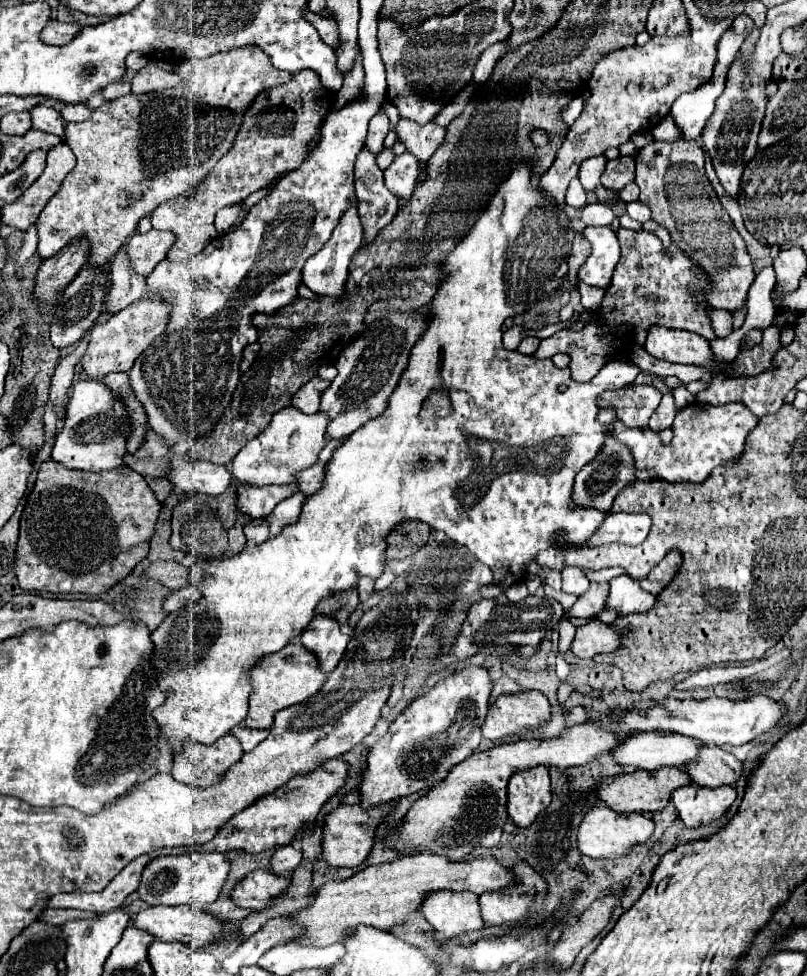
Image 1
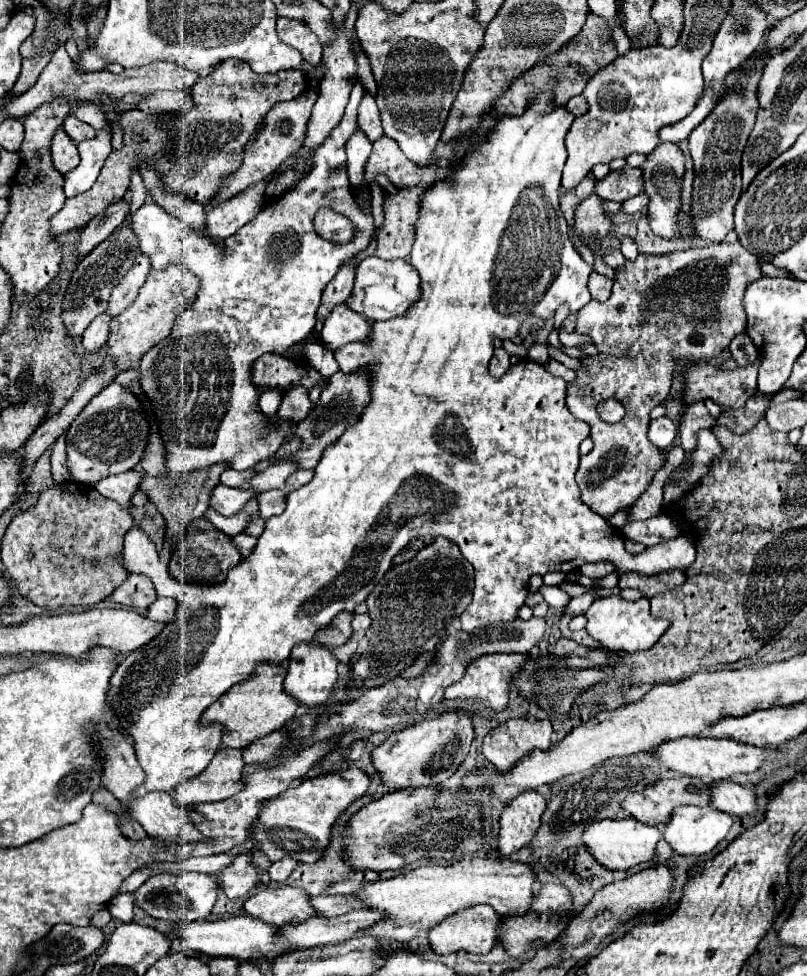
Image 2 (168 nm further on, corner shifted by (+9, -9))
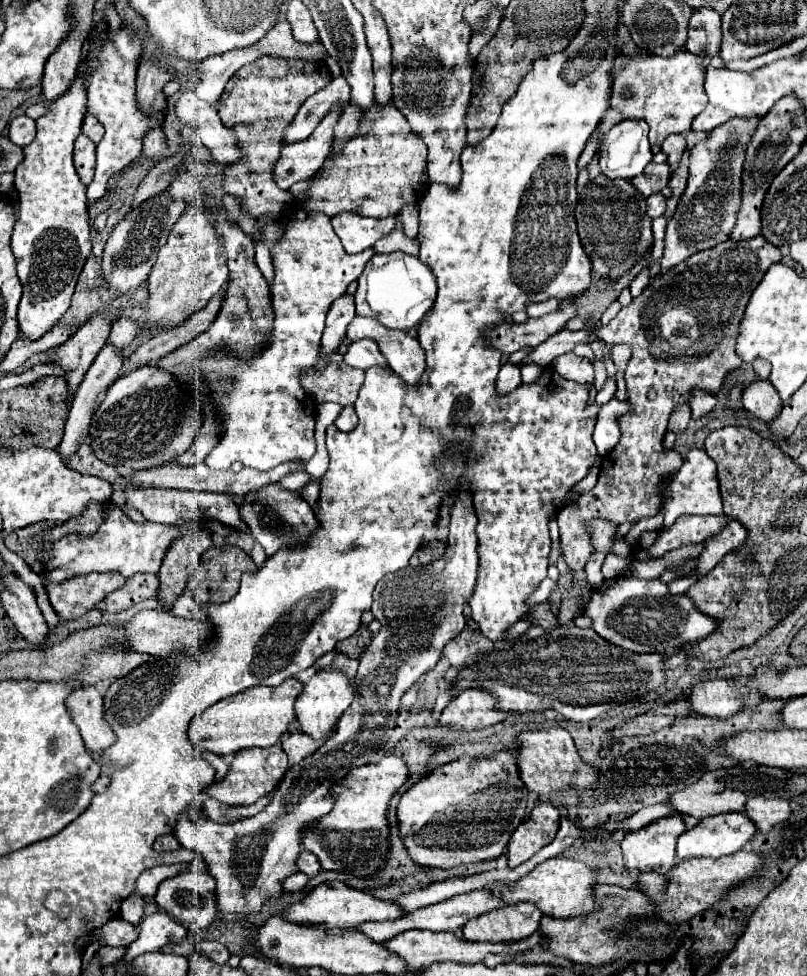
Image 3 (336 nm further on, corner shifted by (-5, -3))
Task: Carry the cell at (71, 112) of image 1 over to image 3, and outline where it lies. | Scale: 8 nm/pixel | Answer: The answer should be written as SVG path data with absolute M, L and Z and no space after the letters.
M86 115L84 125L82 125L82 133L88 135L94 143L98 143L104 137L104 125L94 115Z

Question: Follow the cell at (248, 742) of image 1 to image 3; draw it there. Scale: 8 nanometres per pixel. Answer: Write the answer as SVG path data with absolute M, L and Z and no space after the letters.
M292 731L292 733L286 733L286 735L282 735L282 739L280 739L280 745L282 745L282 749L286 751L286 755L288 755L288 759L290 759L290 767L294 765L294 763L300 763L302 759L306 759L308 755L312 755L314 751L318 751L318 747L324 743L326 739L318 739L318 741L314 741L314 739L310 739L310 735L306 735L306 733L302 733L302 731Z

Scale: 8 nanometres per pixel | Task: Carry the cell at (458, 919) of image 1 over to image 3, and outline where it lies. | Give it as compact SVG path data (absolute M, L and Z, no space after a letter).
M534 903L504 905L498 911L488 911L470 919L462 927L462 937L470 941L490 941L490 943L512 943L530 937L540 923L542 913Z

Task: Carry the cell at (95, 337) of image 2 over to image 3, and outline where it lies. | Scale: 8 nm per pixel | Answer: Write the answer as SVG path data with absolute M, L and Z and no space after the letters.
M104 343L104 347L100 349L98 357L94 359L94 363L90 365L90 369L86 371L84 381L80 383L80 387L78 387L74 399L72 399L70 413L68 413L68 419L66 419L64 437L62 437L62 443L60 443L60 449L58 449L58 453L60 453L62 457L70 457L70 455L78 449L80 437L82 437L82 435L88 435L88 425L90 425L92 413L94 413L94 409L96 409L96 405L98 405L98 395L100 395L102 391L106 391L108 385L114 383L114 377L118 375L120 367L122 367L122 359L120 359L120 355L118 355L118 349L116 349L112 343Z

